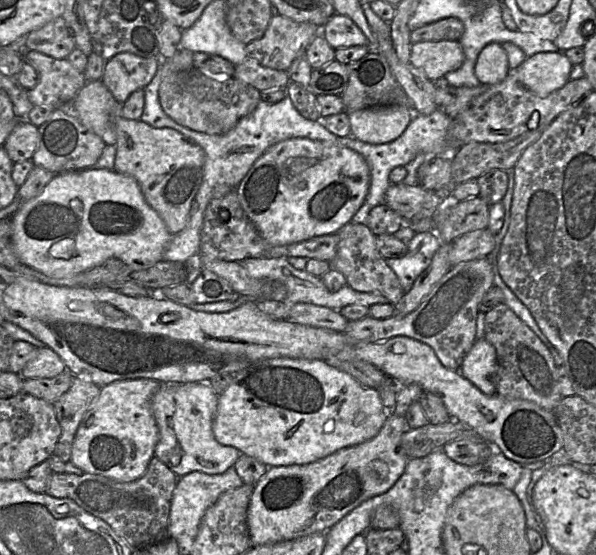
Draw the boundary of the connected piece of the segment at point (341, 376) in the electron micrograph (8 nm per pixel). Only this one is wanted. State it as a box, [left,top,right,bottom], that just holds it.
[212,357,390,467]

